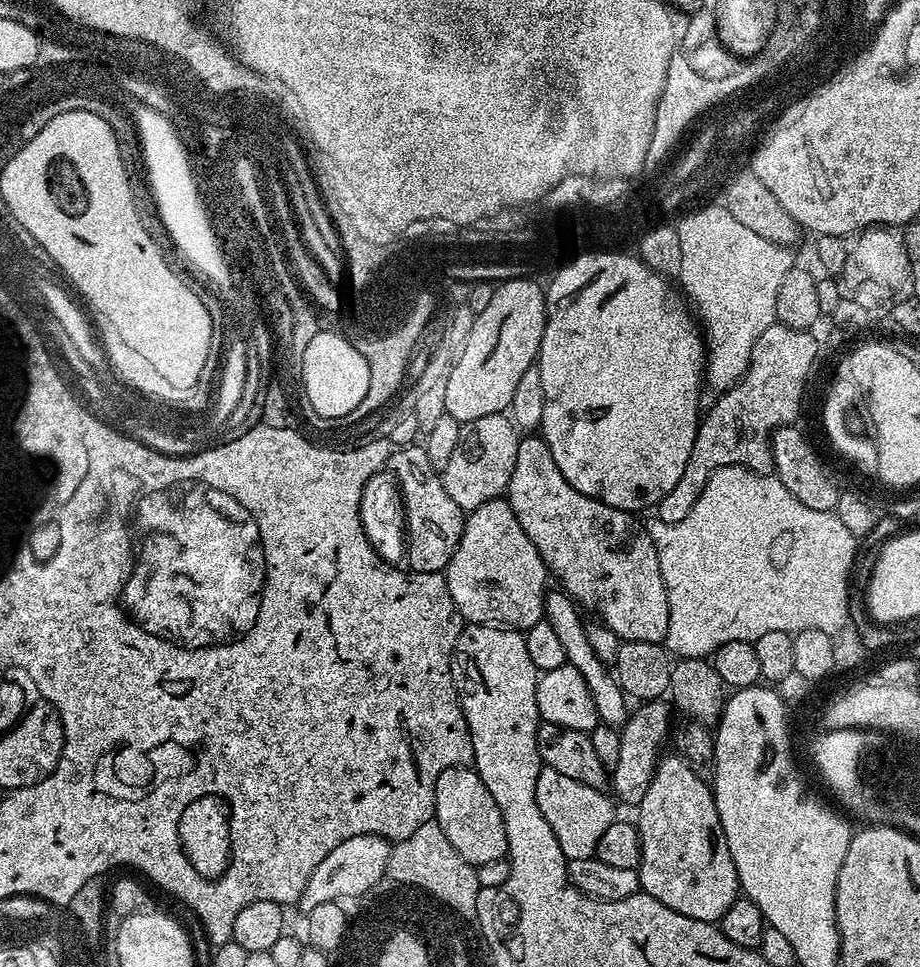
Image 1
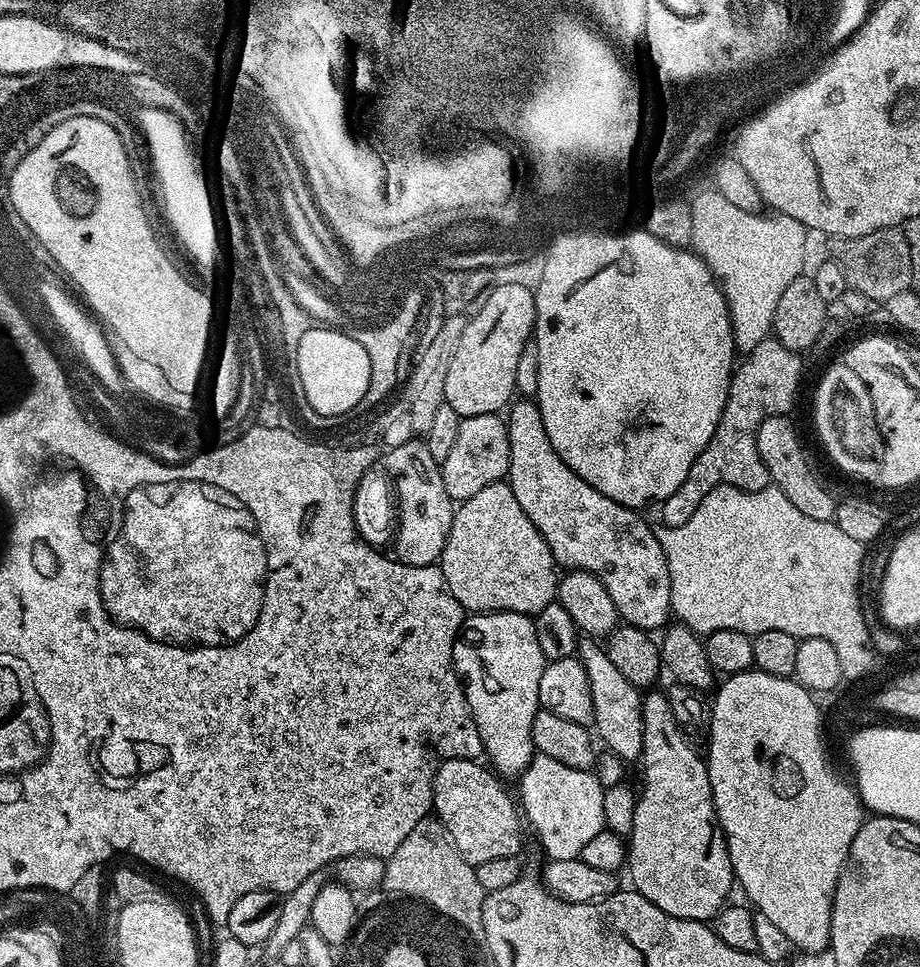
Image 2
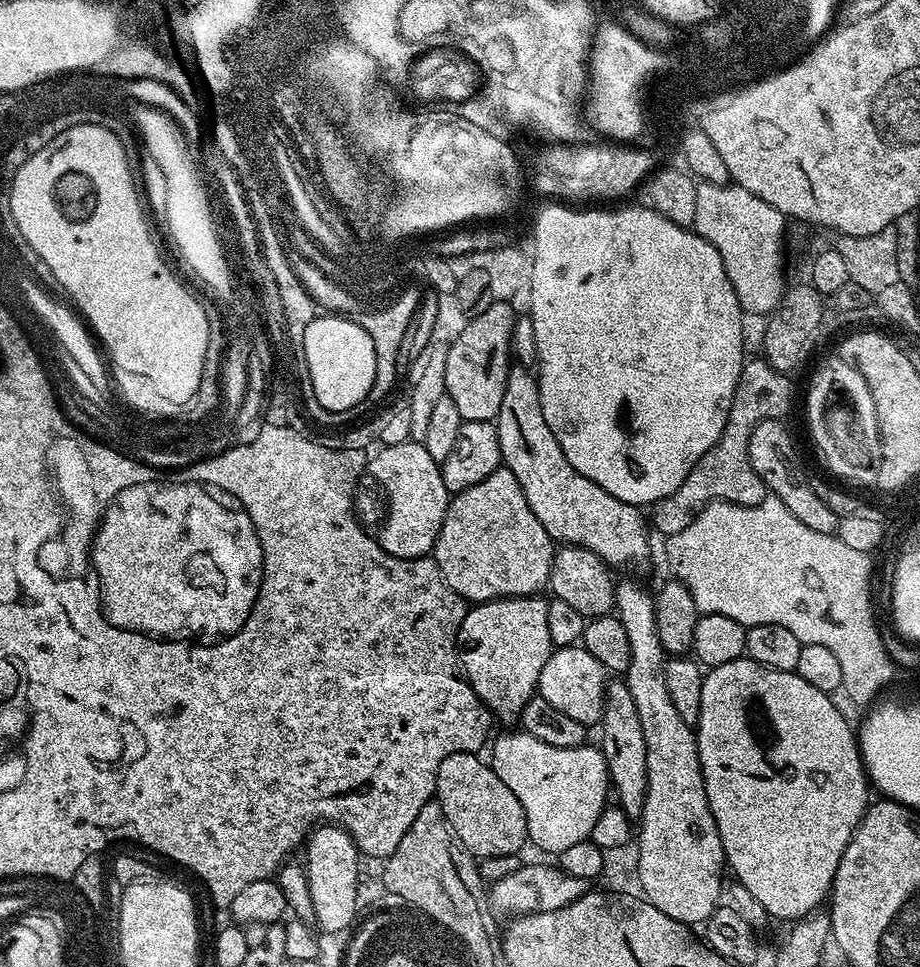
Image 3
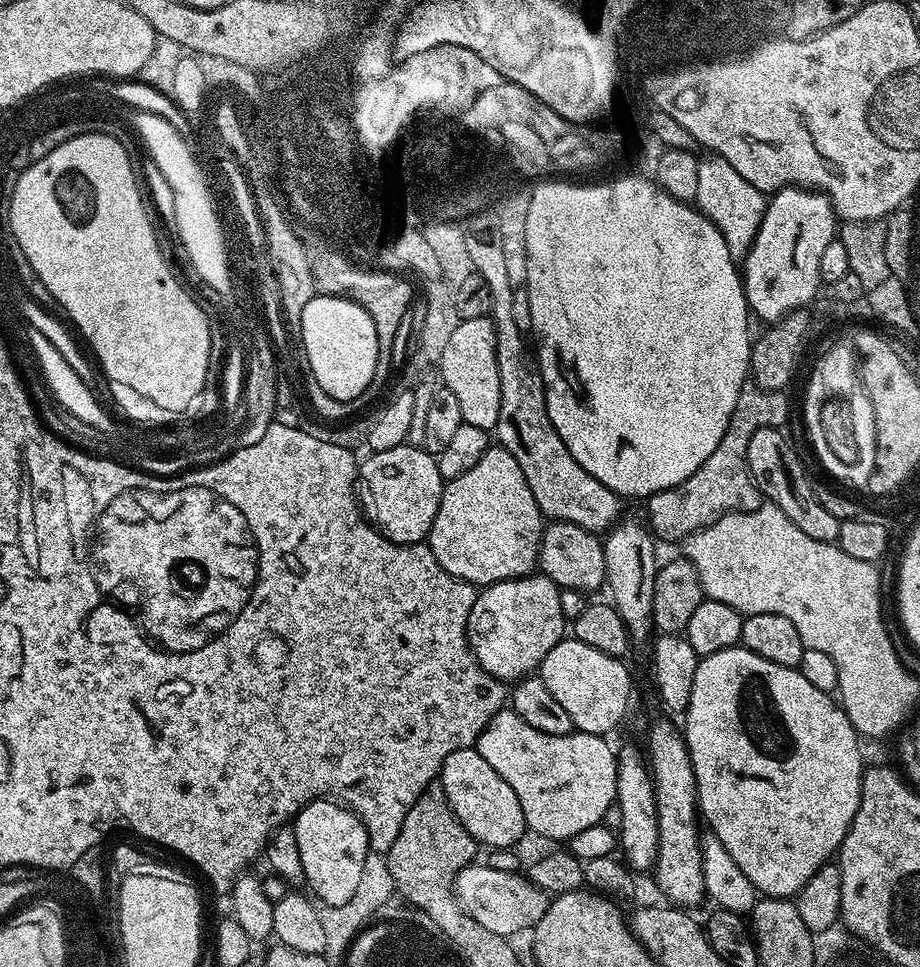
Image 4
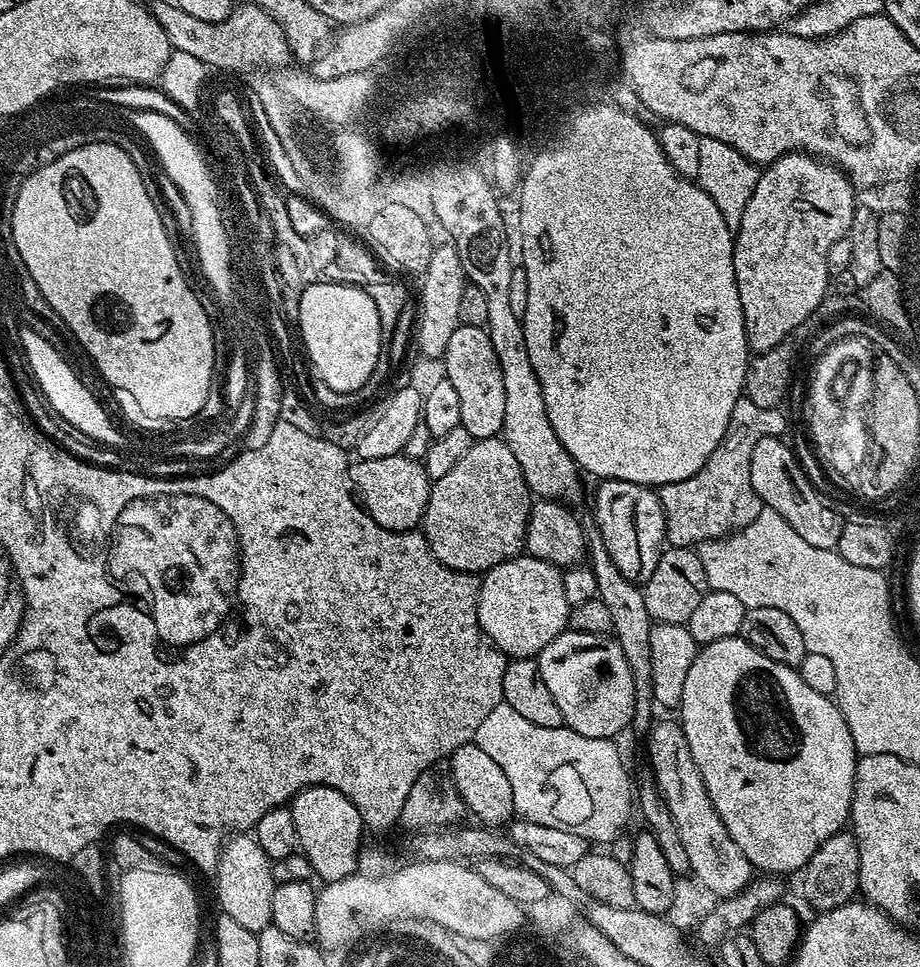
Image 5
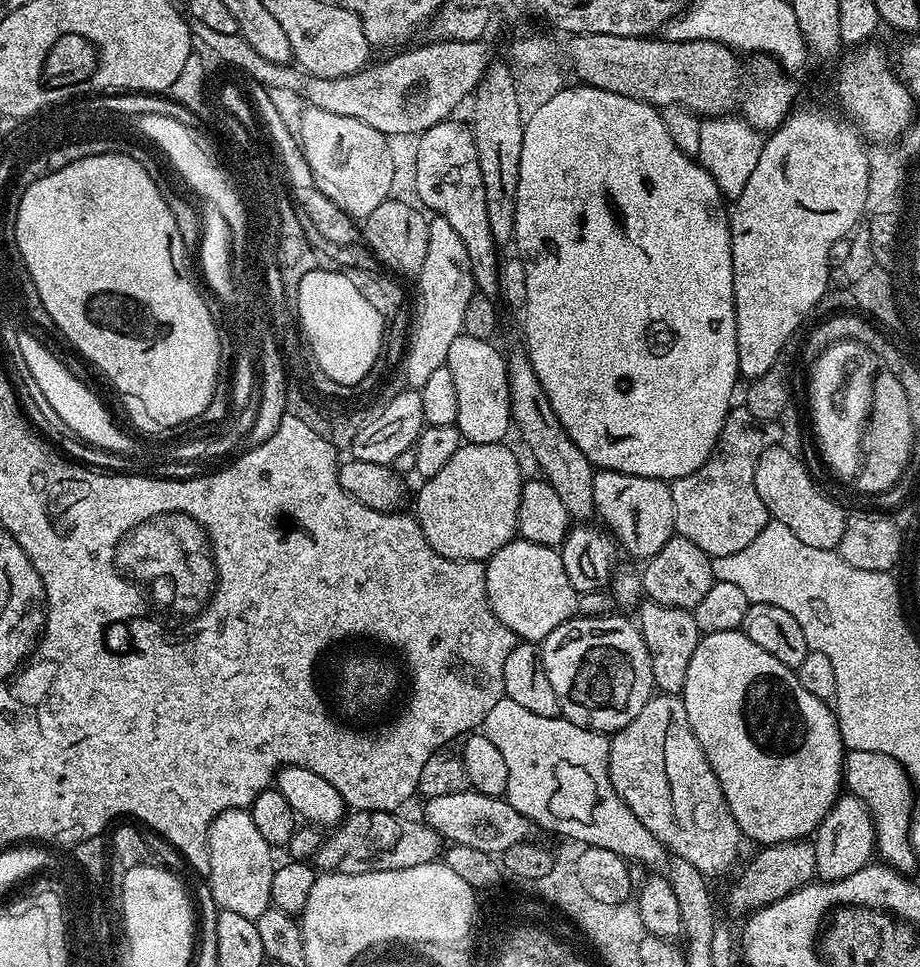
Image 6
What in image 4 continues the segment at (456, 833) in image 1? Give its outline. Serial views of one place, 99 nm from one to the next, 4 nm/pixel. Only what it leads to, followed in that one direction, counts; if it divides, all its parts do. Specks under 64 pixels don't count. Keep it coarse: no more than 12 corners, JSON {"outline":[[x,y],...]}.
{"outline":[[475,747],[454,750],[438,783],[485,849],[515,849],[522,802]]}

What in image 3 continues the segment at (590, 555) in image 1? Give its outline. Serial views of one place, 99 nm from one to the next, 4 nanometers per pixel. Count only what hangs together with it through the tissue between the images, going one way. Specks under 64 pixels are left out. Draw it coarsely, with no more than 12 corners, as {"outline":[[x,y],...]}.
{"outline":[[508,369],[495,418],[503,467],[554,542],[613,569],[648,556],[639,507],[590,482]]}

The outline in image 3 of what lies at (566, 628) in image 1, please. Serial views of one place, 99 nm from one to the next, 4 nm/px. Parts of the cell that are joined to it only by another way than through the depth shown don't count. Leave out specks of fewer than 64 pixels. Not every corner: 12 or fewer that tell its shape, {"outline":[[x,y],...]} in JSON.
{"outline":[[628,685],[604,689],[598,744],[629,818],[646,798],[646,734]]}

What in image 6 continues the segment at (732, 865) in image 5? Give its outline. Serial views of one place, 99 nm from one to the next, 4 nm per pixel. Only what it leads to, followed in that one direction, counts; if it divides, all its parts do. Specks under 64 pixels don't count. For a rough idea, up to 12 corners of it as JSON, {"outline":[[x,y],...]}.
{"outline":[[679,695],[611,733],[618,798],[709,878],[742,841]]}

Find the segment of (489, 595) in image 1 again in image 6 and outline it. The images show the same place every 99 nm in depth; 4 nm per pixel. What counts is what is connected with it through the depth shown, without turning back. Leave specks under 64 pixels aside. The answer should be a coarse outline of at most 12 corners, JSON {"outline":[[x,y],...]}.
{"outline":[[461,443],[419,485],[439,556],[487,562],[517,539],[519,458]]}

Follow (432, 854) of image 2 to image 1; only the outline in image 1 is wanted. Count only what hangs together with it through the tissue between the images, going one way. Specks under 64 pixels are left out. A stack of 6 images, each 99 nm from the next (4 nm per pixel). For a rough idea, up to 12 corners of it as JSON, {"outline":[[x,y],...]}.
{"outline":[[435,822],[395,841],[394,876],[476,906],[476,868]]}

